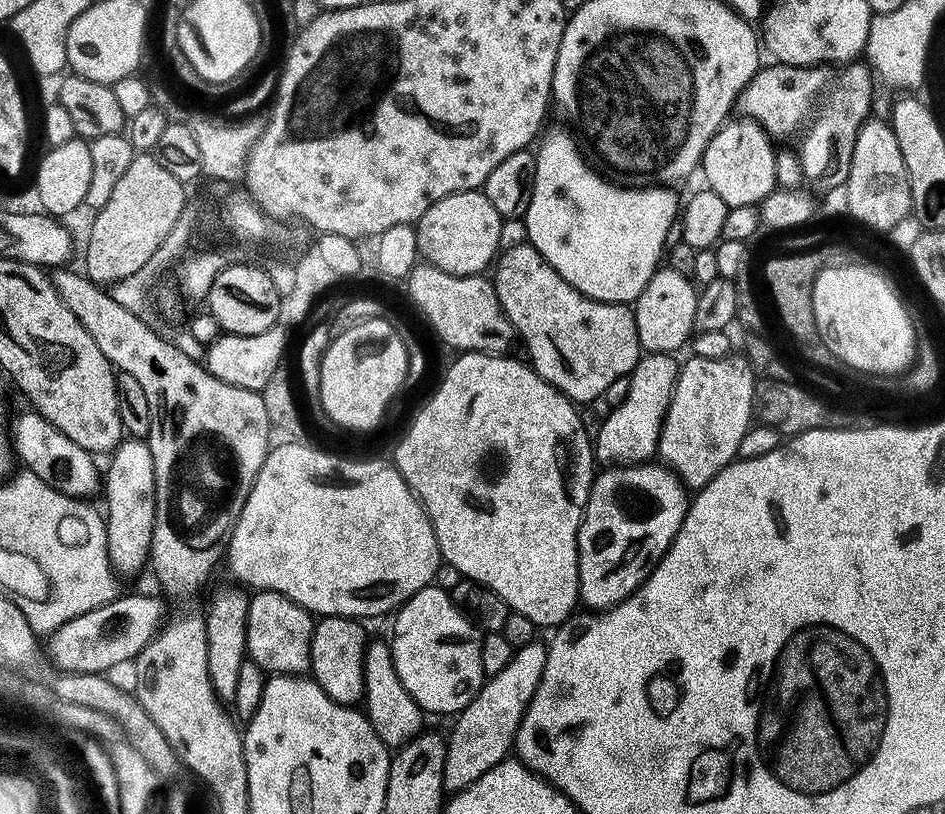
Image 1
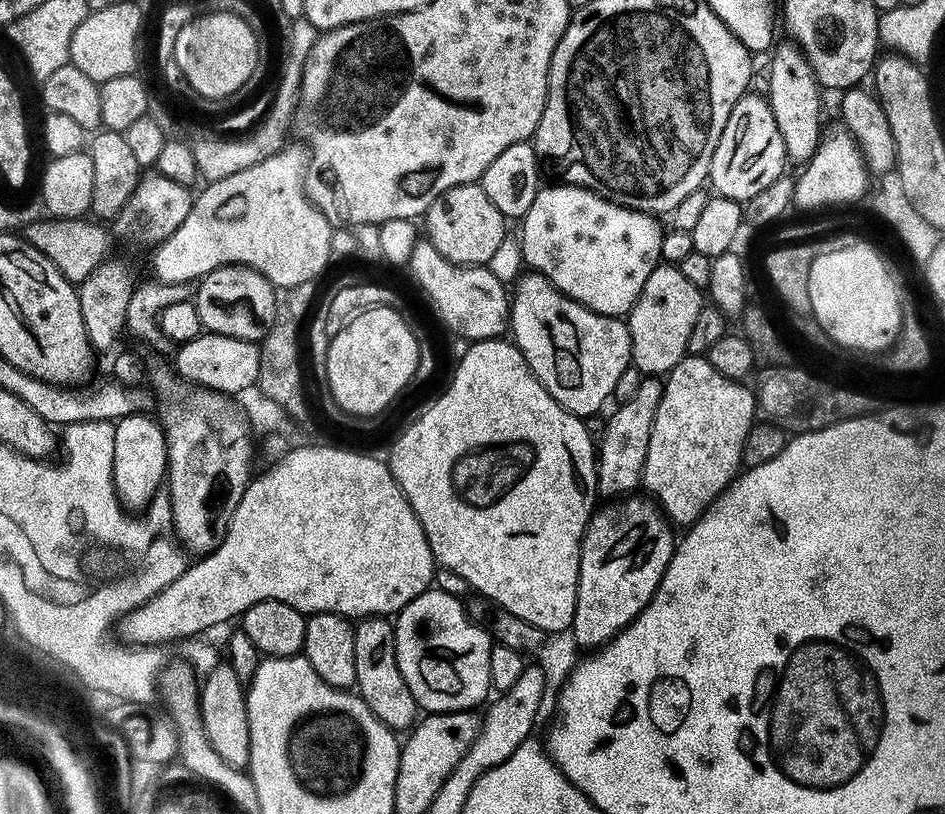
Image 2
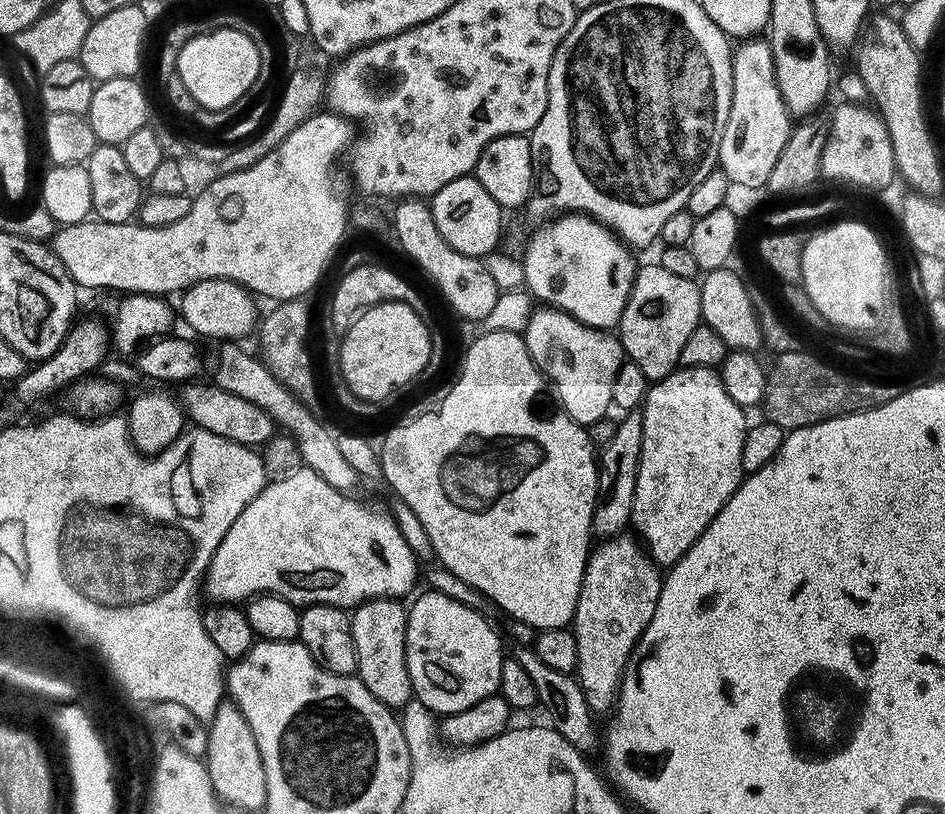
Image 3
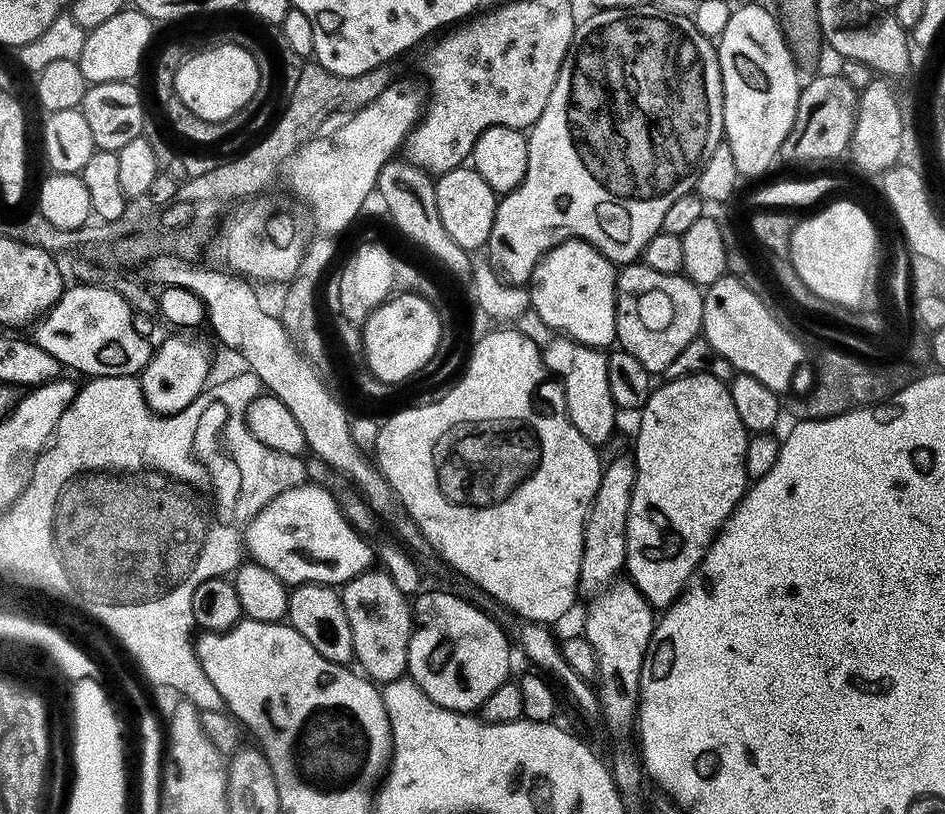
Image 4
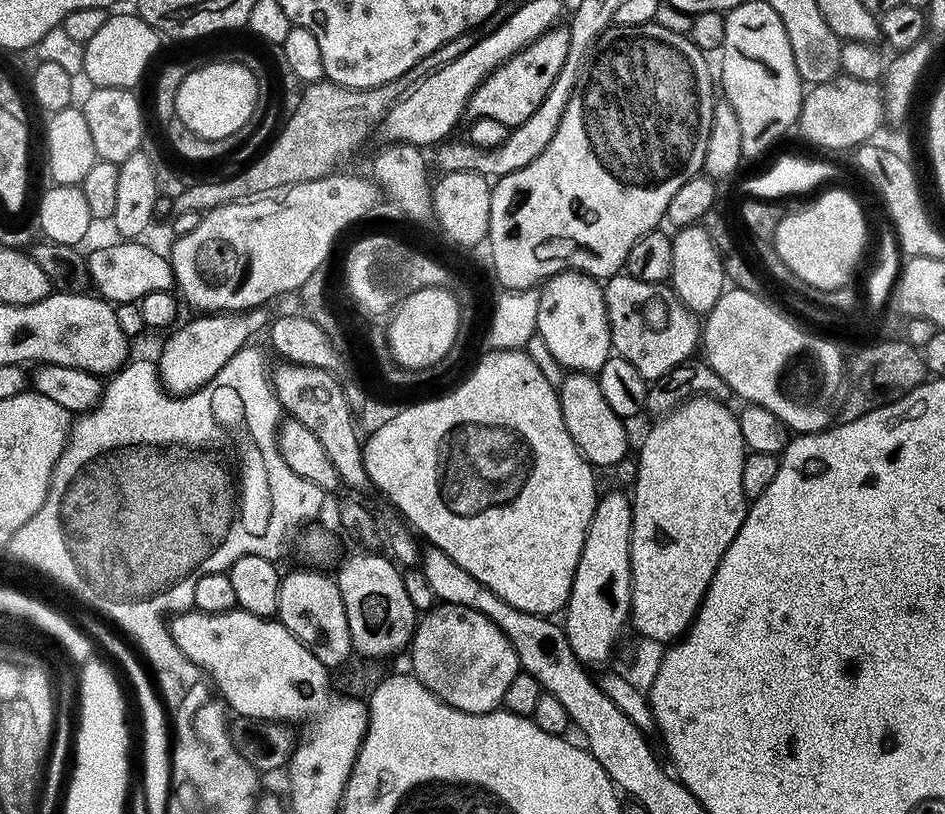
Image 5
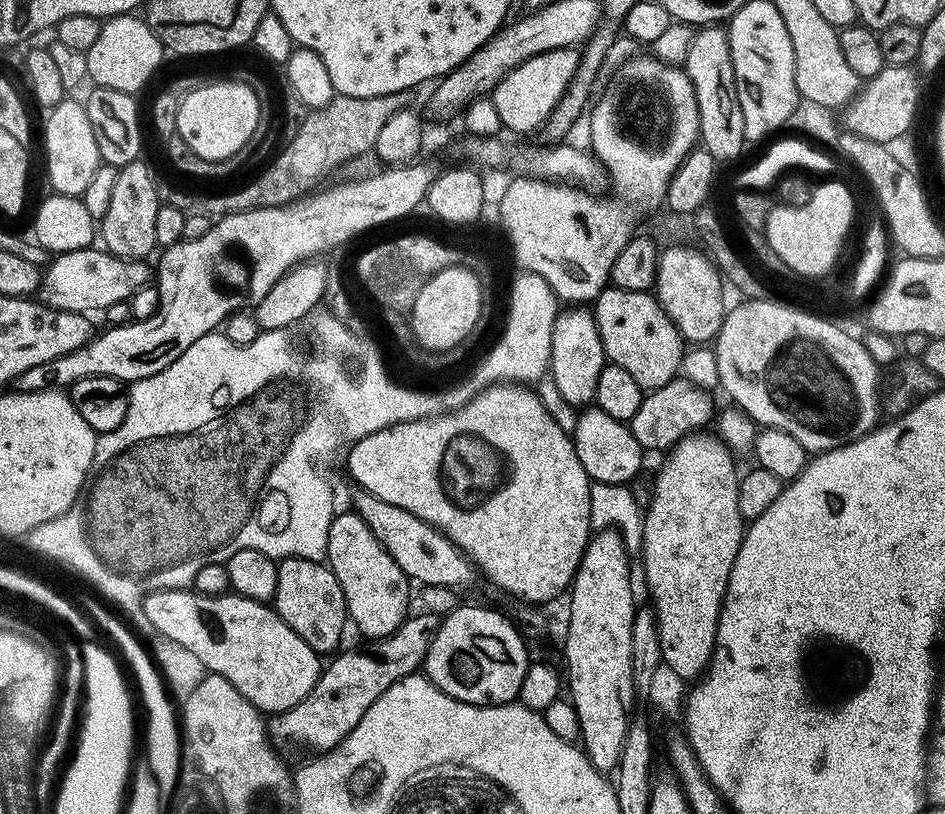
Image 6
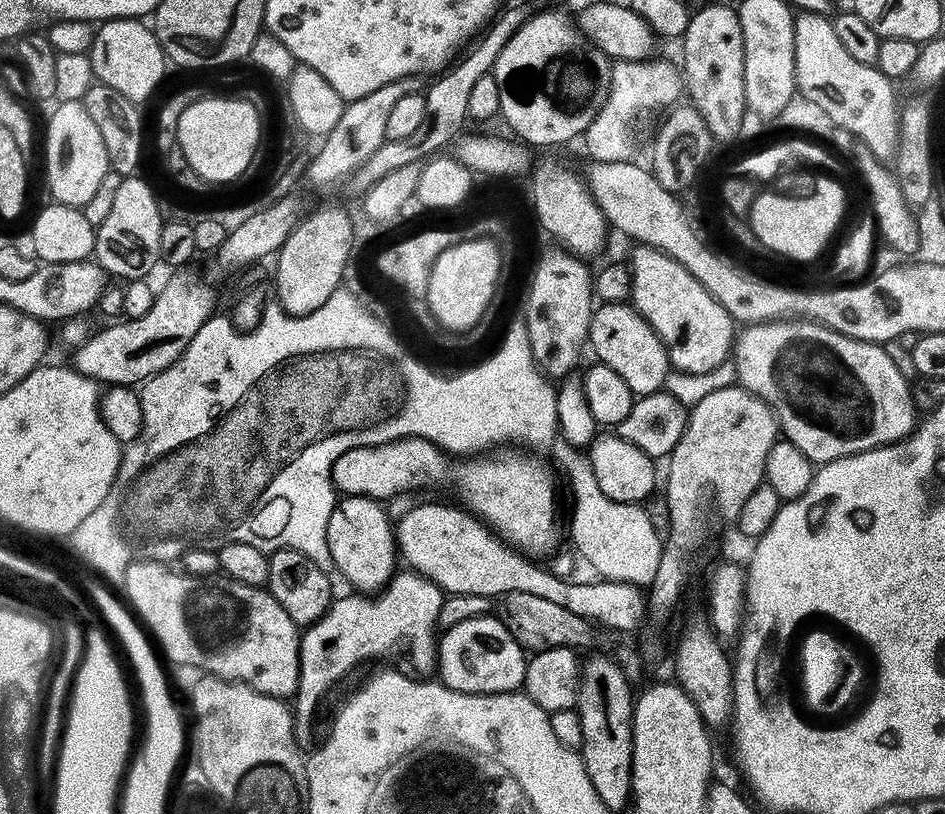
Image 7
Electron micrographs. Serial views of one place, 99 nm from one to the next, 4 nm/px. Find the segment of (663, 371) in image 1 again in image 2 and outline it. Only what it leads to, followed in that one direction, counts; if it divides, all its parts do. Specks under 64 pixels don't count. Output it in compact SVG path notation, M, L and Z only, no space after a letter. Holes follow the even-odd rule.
M645 375L634 398L623 401L619 405L620 409L609 418L604 428L604 437L598 440L596 487L601 497L620 498L635 493L641 487L650 446L650 430L654 426L654 414L658 414L658 402L663 393L664 380Z

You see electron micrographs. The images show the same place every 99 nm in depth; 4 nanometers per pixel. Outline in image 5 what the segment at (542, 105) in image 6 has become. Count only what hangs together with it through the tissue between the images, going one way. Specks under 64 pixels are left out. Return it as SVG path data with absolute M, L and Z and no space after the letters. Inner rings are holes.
M557 26L550 29L534 43L526 45L518 54L511 56L505 64L495 68L482 81L478 90L474 90L474 94L468 99L467 115L472 118L494 118L509 126L526 122L546 98L554 78L558 78L567 53L567 27Z

